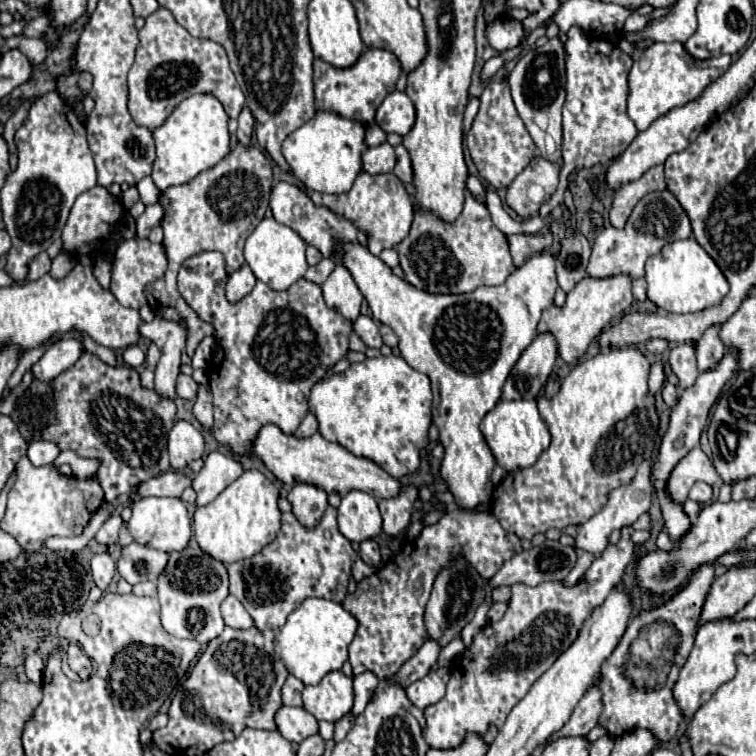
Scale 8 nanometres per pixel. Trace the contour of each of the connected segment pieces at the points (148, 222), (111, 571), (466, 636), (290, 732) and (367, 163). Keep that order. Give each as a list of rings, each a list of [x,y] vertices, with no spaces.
[[[161,203],[147,205],[145,211],[143,211],[143,215],[137,219],[137,237],[147,237],[153,227],[161,225],[163,215],[165,215],[165,209],[163,209]]]
[[[99,553],[91,559],[91,571],[93,571],[93,579],[95,579],[95,585],[101,589],[101,591],[107,591],[111,581],[113,581],[113,575],[115,575],[115,563],[113,559],[109,557],[109,553]]]
[[[491,599],[489,601],[483,601],[483,605],[479,607],[479,611],[475,613],[475,617],[473,617],[473,621],[463,629],[463,635],[461,635],[461,639],[463,639],[463,643],[465,643],[465,647],[471,647],[471,643],[473,643],[473,637],[485,627],[485,623],[487,623],[487,619],[485,619],[485,615],[487,615],[487,609],[489,609],[489,605],[491,605]]]
[[[281,707],[275,715],[275,721],[279,733],[291,743],[301,743],[303,739],[319,733],[317,719],[303,707]]]
[[[383,143],[379,147],[369,147],[363,155],[363,171],[369,175],[379,175],[379,173],[391,173],[395,167],[395,151],[389,143]]]

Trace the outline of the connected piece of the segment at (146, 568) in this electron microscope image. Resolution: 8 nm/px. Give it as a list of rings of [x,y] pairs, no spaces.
[[[131,543],[123,547],[123,555],[117,563],[117,569],[123,579],[127,579],[131,585],[139,581],[155,581],[163,567],[167,565],[169,555],[159,549],[151,549],[139,543]]]

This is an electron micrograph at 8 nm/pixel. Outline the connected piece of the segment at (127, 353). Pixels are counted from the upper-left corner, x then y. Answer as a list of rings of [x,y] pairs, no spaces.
[[[132,345],[125,349],[122,354],[122,359],[125,364],[136,368],[144,362],[145,353],[138,345]]]

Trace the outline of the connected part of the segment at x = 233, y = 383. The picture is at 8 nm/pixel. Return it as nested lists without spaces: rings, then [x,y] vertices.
[[[203,251],[183,263],[179,271],[179,293],[193,307],[201,321],[213,325],[213,337],[217,341],[217,351],[213,357],[215,365],[209,371],[215,407],[215,439],[219,443],[227,443],[235,453],[249,453],[249,441],[265,423],[275,423],[281,431],[293,433],[309,411],[307,401],[311,387],[323,379],[327,371],[347,353],[353,323],[329,309],[323,301],[321,287],[307,279],[299,279],[287,291],[275,291],[263,281],[257,281],[255,289],[241,301],[227,301],[225,259],[219,251]]]

